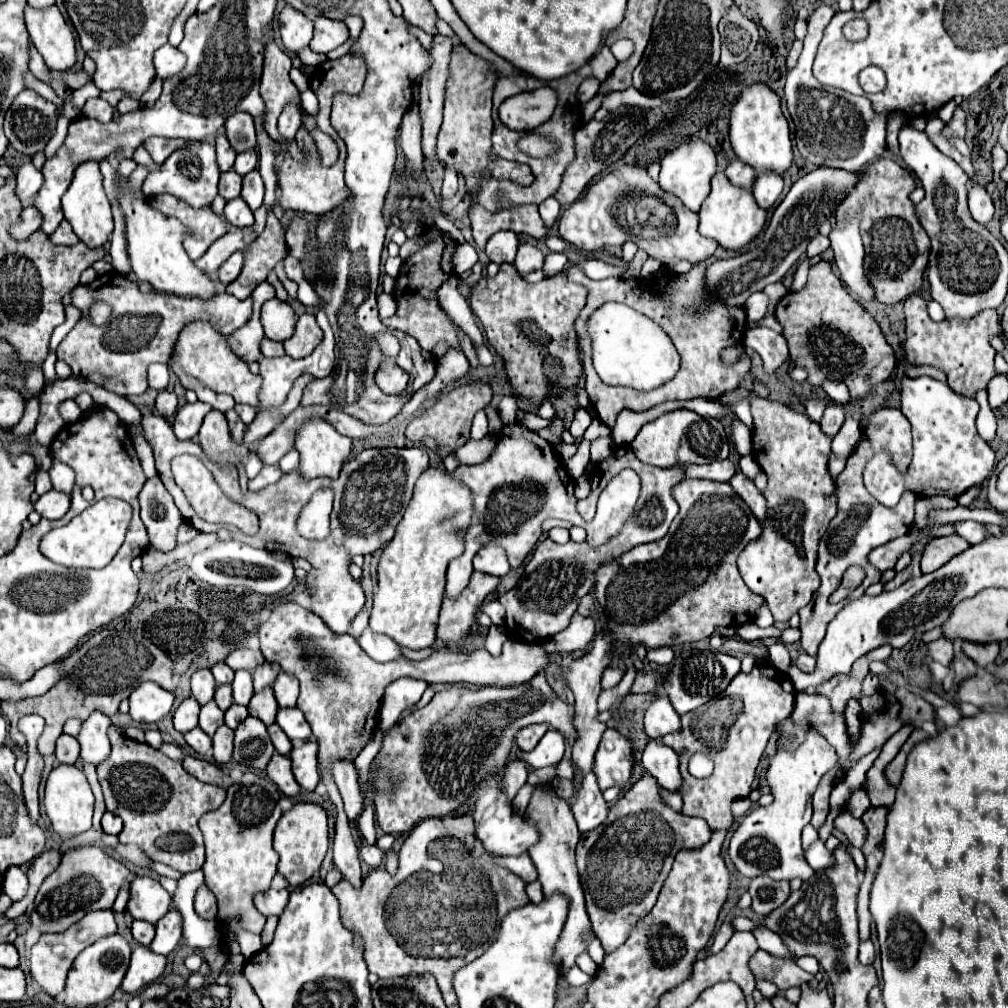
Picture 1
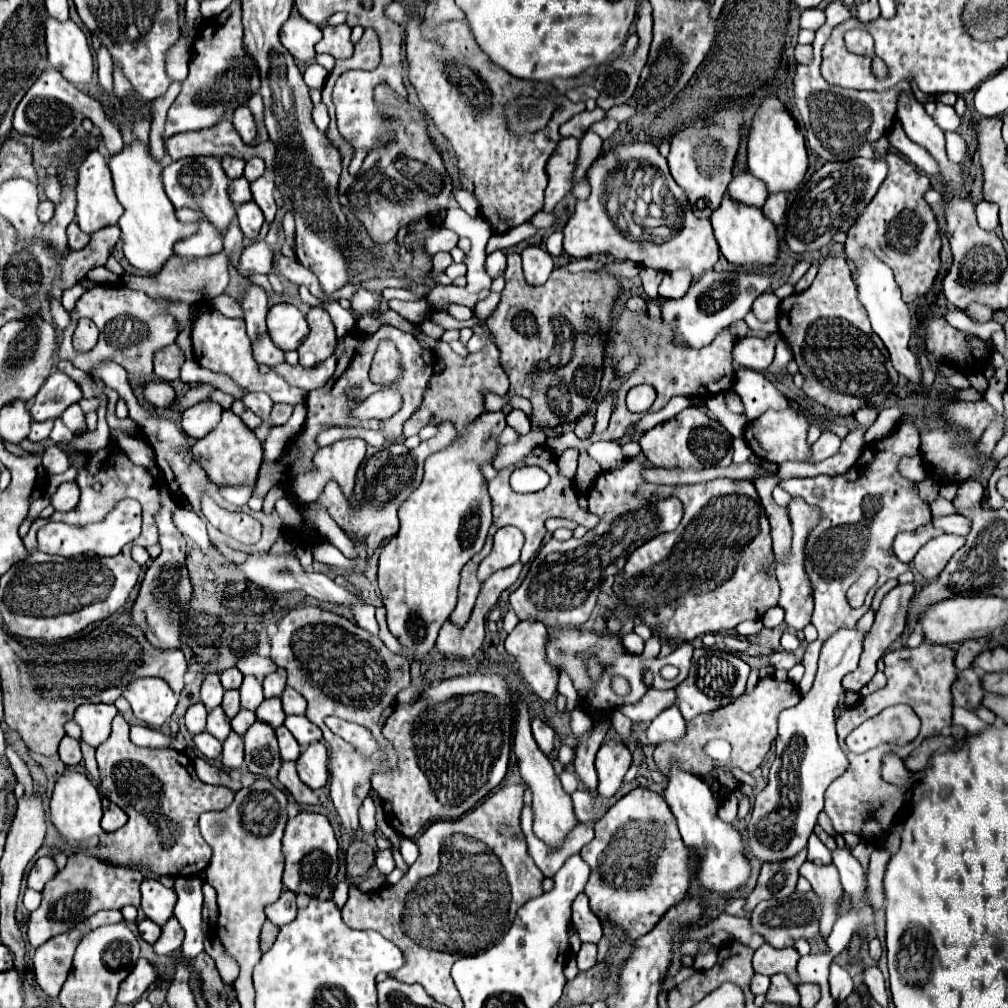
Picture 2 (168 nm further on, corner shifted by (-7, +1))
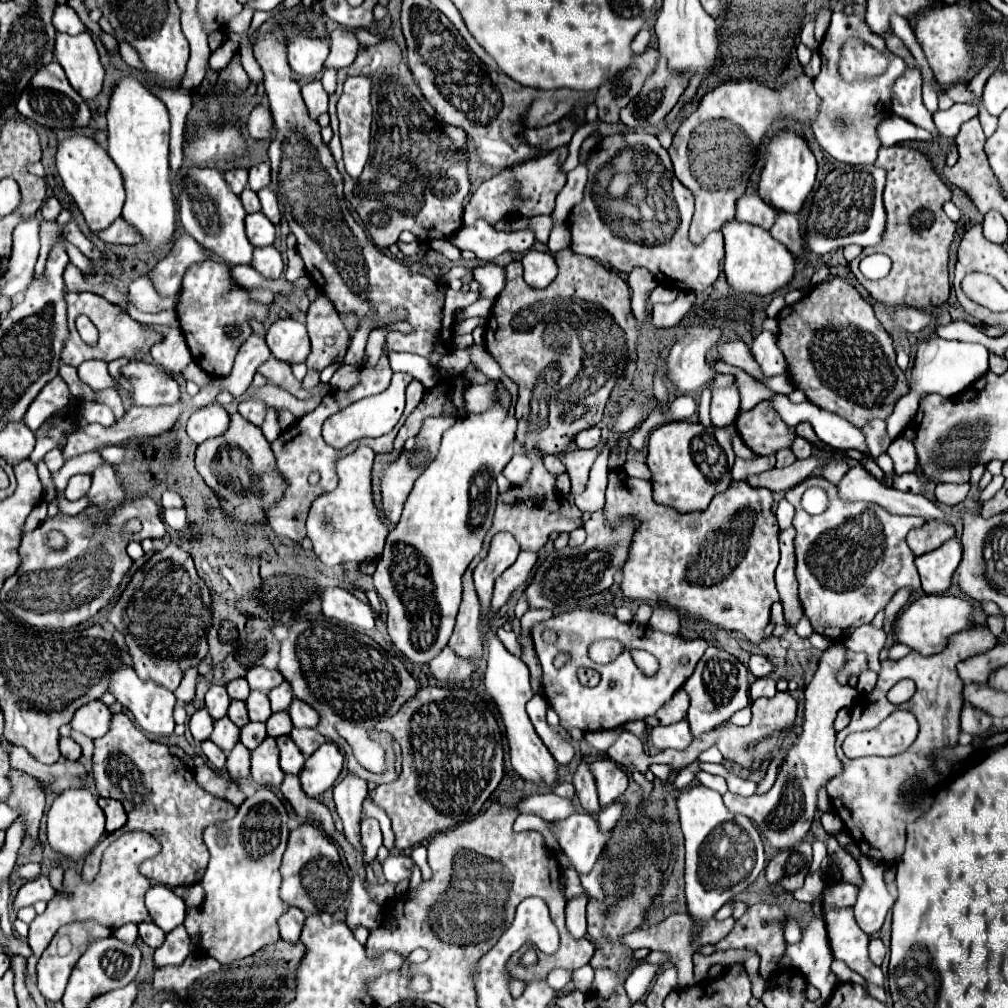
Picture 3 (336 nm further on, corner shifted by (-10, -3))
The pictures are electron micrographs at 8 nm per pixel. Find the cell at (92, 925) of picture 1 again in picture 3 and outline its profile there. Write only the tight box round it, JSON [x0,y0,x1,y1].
[36,921,112,1001]

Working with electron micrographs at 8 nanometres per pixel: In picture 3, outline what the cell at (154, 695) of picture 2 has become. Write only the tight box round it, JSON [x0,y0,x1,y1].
[110,663,176,737]

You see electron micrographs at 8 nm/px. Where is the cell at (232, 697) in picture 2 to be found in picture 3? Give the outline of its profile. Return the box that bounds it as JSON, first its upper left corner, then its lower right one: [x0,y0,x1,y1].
[228,701,250,727]

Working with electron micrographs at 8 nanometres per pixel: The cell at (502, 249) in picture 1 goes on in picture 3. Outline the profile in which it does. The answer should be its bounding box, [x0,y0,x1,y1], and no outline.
[474,263,504,299]

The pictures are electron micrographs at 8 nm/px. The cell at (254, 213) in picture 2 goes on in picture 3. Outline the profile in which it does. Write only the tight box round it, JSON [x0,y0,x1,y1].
[246,213,276,247]

